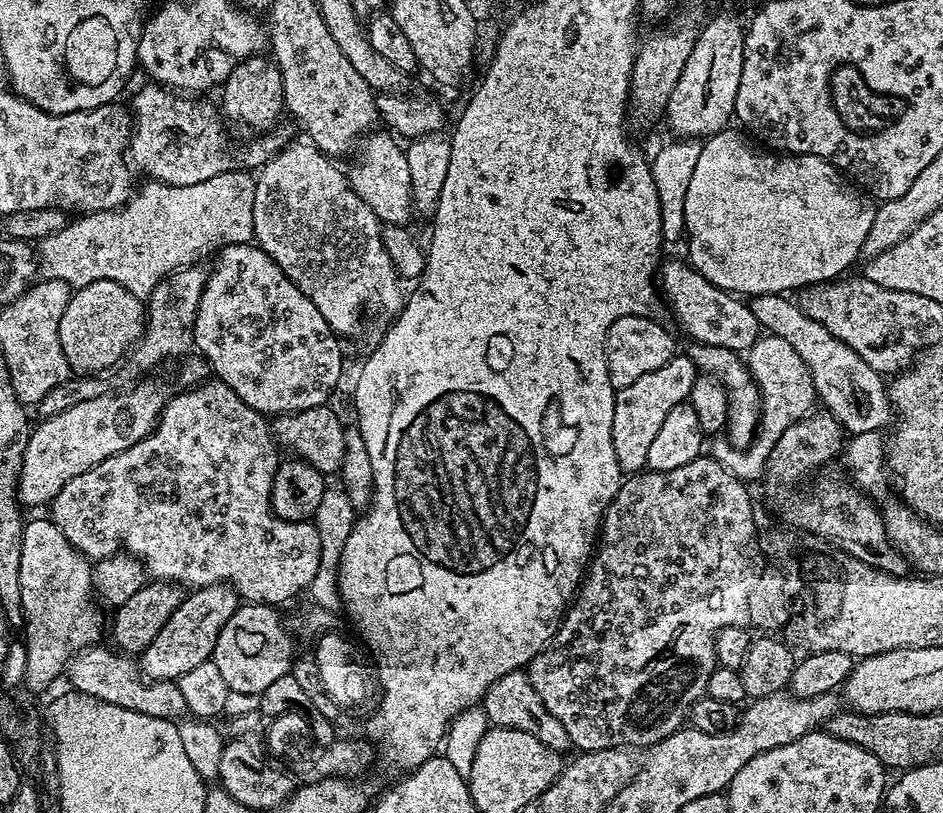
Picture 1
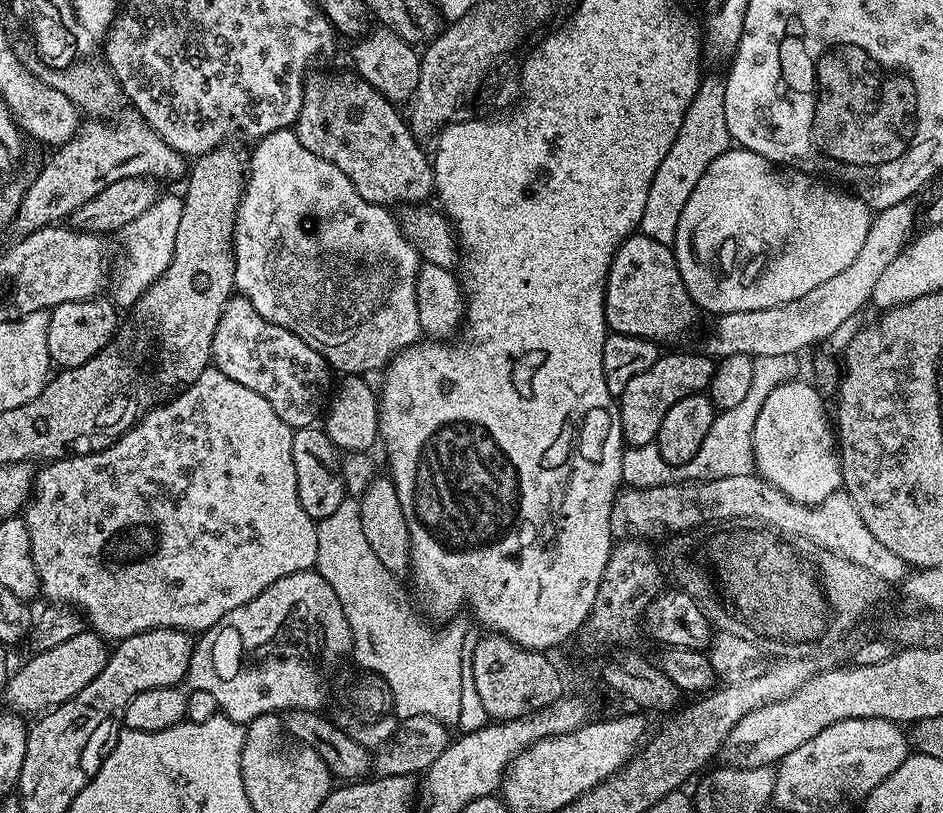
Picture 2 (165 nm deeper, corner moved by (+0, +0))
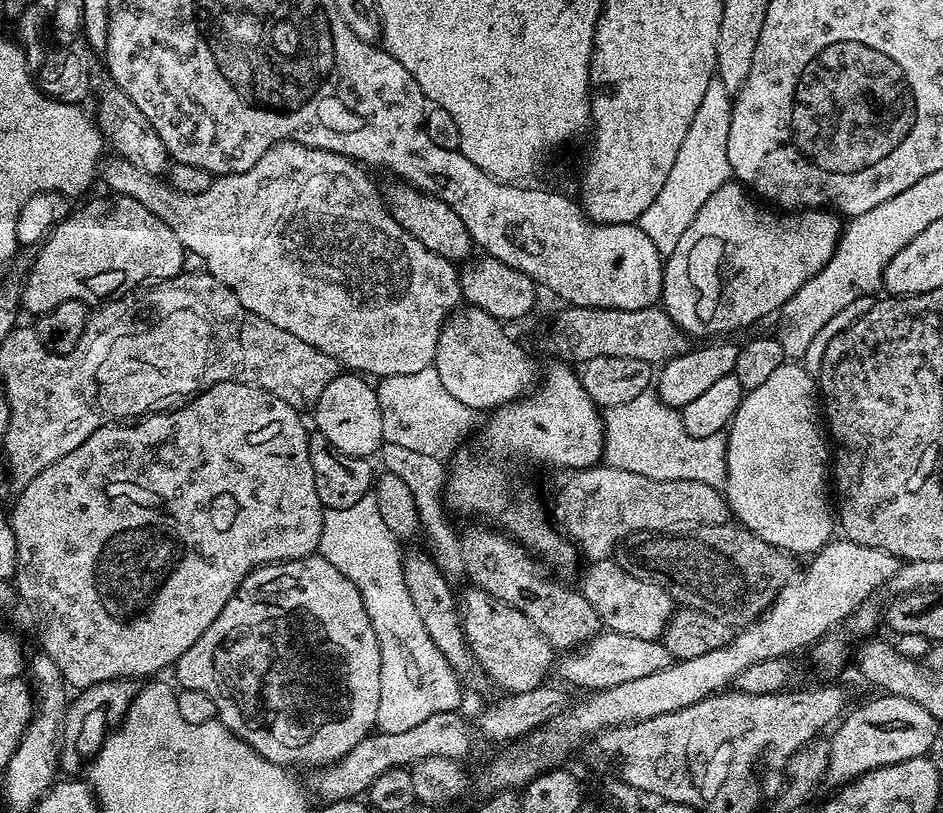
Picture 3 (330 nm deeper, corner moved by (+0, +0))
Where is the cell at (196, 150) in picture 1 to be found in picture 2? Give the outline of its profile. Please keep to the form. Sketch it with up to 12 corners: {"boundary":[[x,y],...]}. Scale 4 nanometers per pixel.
{"boundary":[[135,110],[85,119],[24,191],[23,236],[119,179],[186,172]]}

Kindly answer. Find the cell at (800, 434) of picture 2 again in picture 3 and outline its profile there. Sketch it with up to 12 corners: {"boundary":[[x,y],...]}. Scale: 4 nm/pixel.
{"boundary":[[778,366],[726,432],[726,499],[755,536],[834,536],[817,377]]}

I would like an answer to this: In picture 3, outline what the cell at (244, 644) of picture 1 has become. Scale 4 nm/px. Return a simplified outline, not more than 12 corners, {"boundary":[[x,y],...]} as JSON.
{"boundary":[[325,556],[263,564],[175,683],[271,764],[376,728],[382,654]]}

